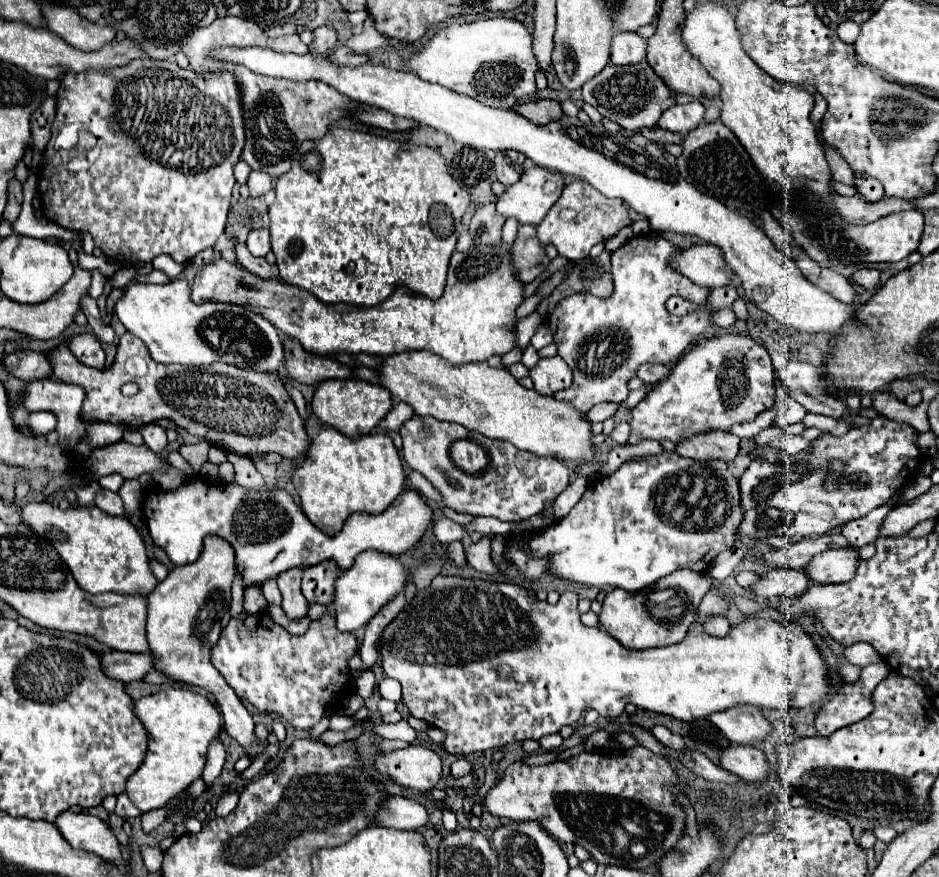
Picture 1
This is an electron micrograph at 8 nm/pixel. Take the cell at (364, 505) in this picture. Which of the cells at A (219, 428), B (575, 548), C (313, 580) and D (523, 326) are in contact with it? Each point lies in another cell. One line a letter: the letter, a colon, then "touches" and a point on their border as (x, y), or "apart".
A: touches (305, 452)
B: apart
C: apart
D: apart

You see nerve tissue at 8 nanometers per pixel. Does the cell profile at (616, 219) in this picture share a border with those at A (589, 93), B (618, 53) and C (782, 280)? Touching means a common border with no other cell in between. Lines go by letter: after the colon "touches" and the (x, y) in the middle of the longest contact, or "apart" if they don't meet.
A: apart
B: apart
C: touches (606, 195)

